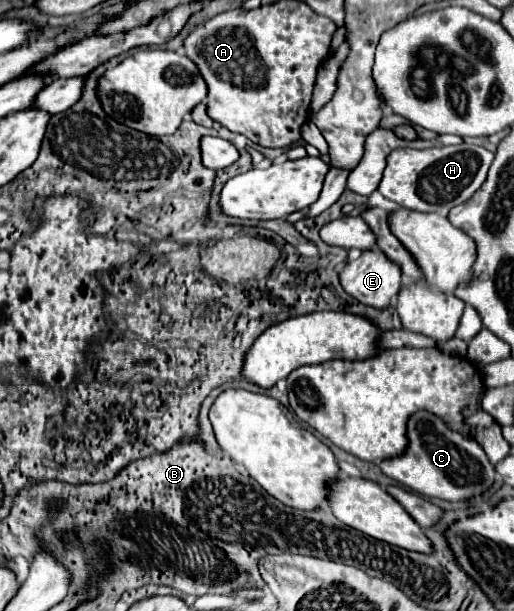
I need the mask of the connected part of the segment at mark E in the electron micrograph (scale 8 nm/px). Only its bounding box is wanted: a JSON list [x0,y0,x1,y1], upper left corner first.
[340,249,400,309]

